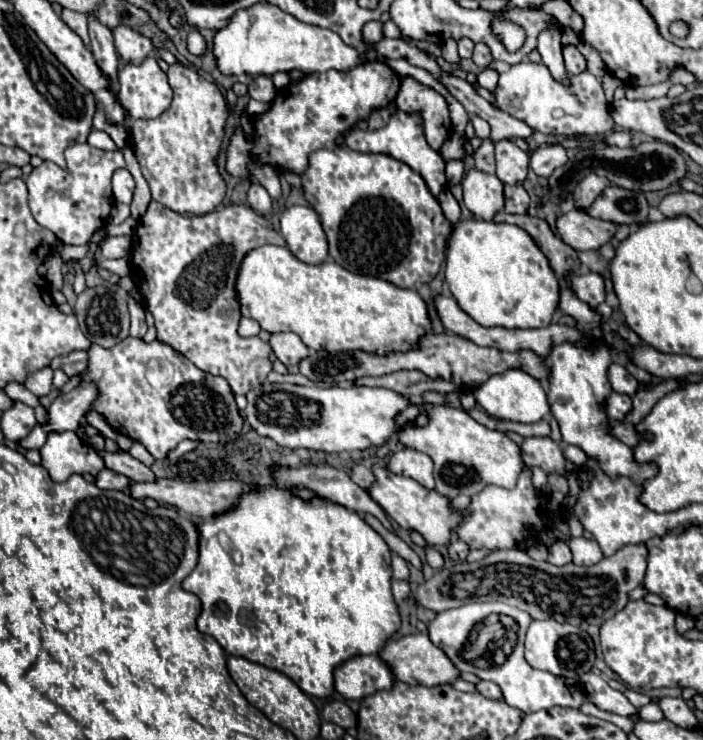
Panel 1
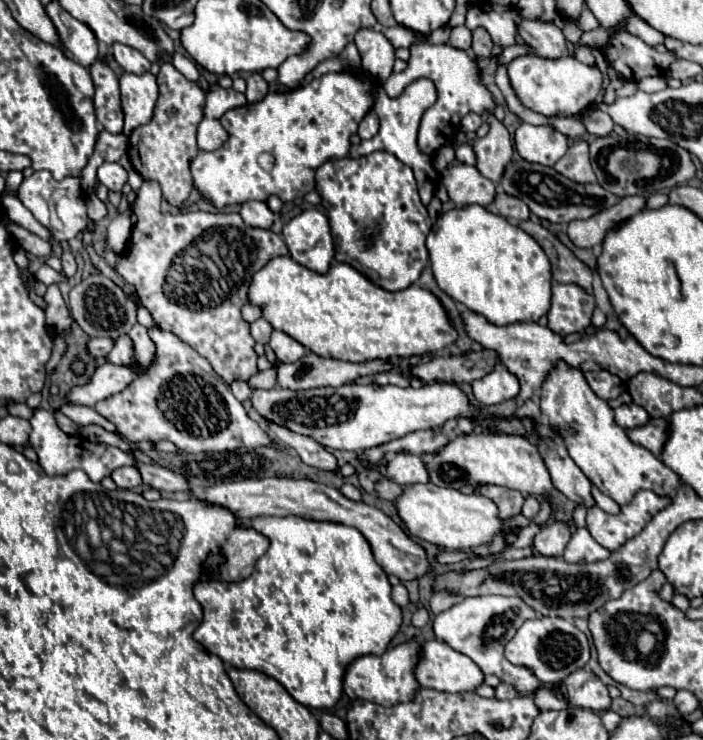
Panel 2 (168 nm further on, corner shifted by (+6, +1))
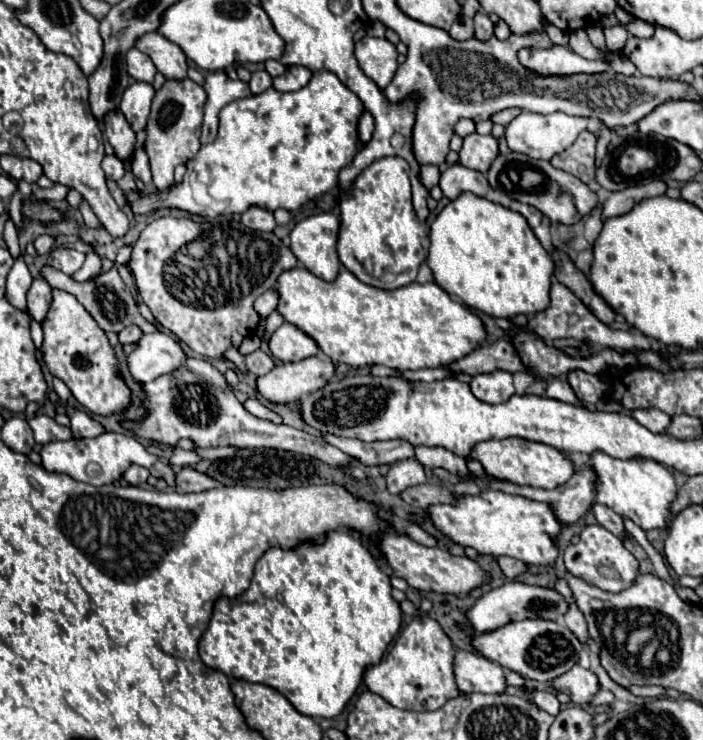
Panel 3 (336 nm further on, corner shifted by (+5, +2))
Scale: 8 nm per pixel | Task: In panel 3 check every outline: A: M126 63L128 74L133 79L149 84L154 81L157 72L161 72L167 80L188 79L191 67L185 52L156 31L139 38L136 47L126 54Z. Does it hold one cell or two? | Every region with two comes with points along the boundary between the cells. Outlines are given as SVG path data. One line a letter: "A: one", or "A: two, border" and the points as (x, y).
A: two, border (135, 47), (140, 49), (152, 61), (158, 71)

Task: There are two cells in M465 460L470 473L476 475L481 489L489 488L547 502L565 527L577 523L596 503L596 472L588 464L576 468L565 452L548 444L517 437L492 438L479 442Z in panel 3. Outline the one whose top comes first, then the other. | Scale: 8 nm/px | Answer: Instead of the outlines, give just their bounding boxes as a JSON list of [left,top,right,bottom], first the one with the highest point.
[[469,437,576,490],[465,457,598,527]]

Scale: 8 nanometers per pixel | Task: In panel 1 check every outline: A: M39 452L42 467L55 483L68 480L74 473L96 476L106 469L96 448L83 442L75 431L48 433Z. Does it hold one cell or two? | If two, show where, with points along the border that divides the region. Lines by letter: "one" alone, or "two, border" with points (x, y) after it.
A: one

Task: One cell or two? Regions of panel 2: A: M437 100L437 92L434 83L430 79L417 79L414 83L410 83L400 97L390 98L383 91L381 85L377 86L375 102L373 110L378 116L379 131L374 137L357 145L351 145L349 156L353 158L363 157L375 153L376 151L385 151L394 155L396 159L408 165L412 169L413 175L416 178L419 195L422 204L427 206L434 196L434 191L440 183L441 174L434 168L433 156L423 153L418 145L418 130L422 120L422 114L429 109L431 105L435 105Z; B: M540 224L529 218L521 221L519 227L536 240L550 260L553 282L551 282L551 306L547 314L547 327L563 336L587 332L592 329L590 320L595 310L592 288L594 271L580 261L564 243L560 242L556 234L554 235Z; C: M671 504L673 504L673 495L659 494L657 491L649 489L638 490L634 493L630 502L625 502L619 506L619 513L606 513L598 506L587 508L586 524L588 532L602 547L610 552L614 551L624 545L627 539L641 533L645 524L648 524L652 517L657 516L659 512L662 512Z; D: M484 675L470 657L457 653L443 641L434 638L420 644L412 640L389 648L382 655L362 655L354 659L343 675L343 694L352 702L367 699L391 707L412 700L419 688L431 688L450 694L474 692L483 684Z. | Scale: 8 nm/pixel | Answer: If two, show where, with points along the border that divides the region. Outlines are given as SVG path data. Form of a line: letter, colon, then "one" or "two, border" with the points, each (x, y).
A: one
B: two, border (553, 282), (575, 282), (592, 294)
C: one
D: two, border (419, 643), (413, 668), (413, 676), (419, 687)

